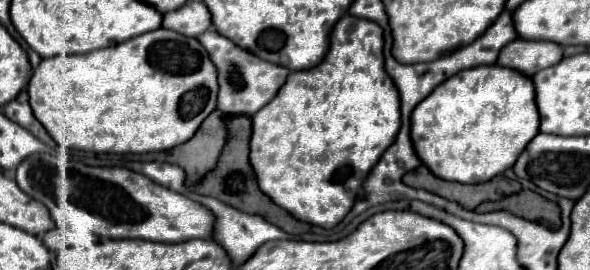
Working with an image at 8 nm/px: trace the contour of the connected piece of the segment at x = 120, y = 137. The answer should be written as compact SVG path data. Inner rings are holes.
M165 27L93 53L43 59L27 87L35 117L59 145L95 153L169 151L189 141L203 119L217 109L217 89L217 69L205 47L197 39Z

